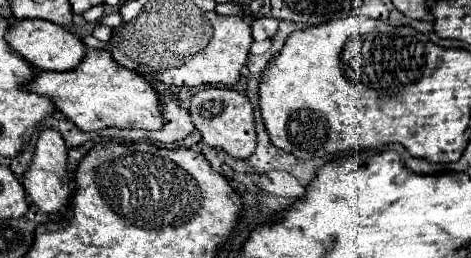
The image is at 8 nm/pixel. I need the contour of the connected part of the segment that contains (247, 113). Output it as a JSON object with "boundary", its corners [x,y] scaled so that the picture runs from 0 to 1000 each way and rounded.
{"boundary":[[[437,341],[425,349],[403,395],[403,450],[429,543],[442,566],[476,574],[493,612],[527,612],[544,574],[539,512],[539,419],[527,372],[488,341]]]}

